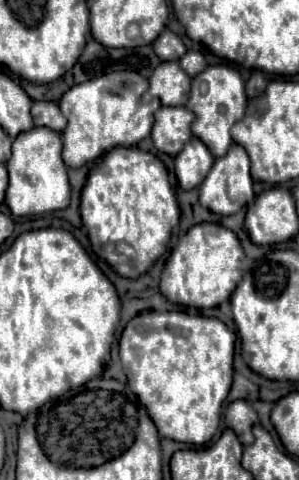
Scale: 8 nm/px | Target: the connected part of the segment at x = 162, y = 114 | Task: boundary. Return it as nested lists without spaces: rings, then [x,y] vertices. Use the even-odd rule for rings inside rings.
[[[161,107],[155,113],[151,139],[161,153],[175,157],[191,137],[191,121],[195,115],[187,107]]]

